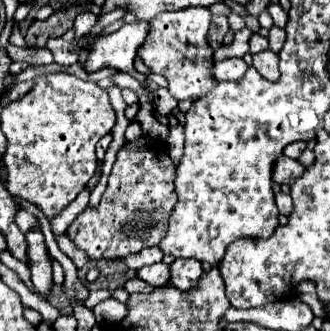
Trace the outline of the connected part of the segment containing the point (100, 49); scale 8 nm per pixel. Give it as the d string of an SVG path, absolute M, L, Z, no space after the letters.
M137 20L135 24L125 24L121 30L113 32L113 34L99 36L89 48L89 56L83 64L83 70L87 74L93 74L101 68L123 70L139 80L145 94L152 97L153 91L145 82L145 75L134 68L137 50L143 44L143 38L147 36L147 26L149 24L145 20Z

